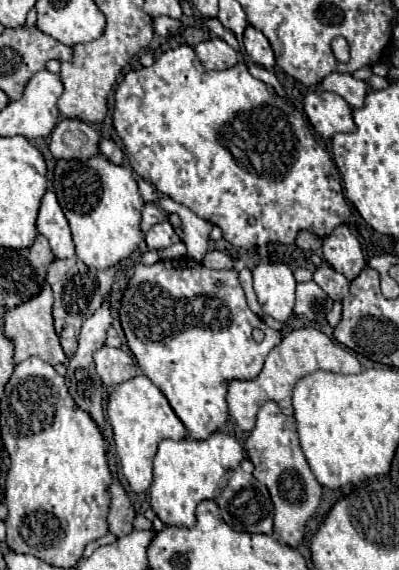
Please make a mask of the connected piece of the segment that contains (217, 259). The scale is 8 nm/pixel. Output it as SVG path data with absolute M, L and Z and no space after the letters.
M213 249L213 251L209 251L209 253L205 255L203 265L209 267L209 269L235 269L235 259L229 257L229 255L223 253L223 251Z

